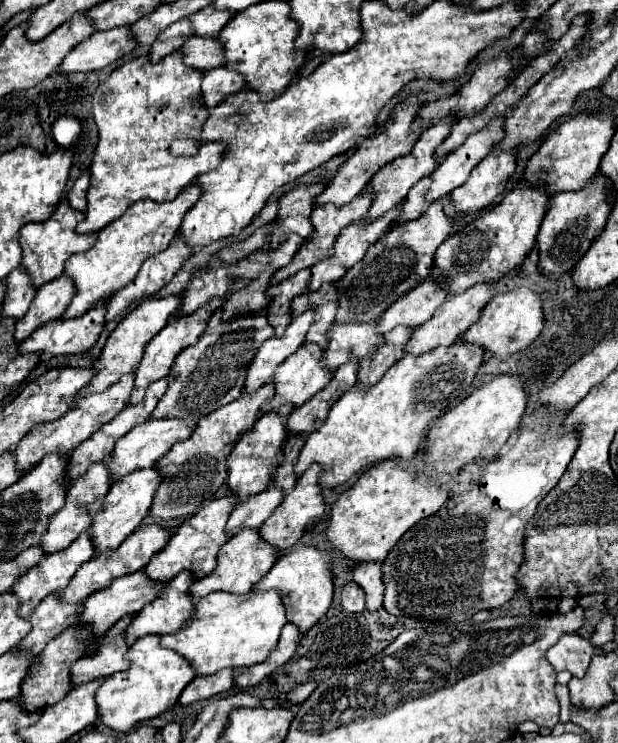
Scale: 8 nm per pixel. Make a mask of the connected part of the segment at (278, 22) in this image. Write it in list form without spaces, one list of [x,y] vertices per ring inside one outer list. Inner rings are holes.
[[[264,1],[262,5],[250,5],[242,13],[236,13],[230,23],[218,33],[218,41],[224,47],[226,69],[242,73],[246,89],[260,93],[264,101],[278,97],[282,89],[292,81],[296,71],[304,65],[306,51],[294,47],[298,25],[290,21],[290,7],[282,1]]]

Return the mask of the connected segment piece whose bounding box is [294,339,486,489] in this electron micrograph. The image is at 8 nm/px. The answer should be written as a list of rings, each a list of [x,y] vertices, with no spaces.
[[[462,339],[430,353],[406,353],[376,385],[368,389],[354,385],[330,407],[320,431],[308,435],[294,471],[302,475],[312,463],[320,463],[320,485],[330,489],[346,483],[366,465],[392,457],[410,459],[420,449],[420,437],[428,425],[448,409],[446,405],[454,405],[470,389],[484,355],[480,345]]]

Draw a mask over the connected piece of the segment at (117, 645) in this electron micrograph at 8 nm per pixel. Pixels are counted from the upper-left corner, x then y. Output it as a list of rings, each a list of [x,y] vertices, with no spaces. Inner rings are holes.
[[[128,615],[128,617],[120,619],[104,637],[104,643],[100,645],[98,653],[76,661],[76,665],[70,671],[74,677],[74,685],[82,685],[82,683],[94,681],[98,677],[110,677],[128,667],[126,627],[128,627],[128,623],[134,621],[134,617],[136,615]]]

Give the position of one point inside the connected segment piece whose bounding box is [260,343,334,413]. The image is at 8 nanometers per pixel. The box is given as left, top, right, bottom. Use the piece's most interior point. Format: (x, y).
(301, 376)

